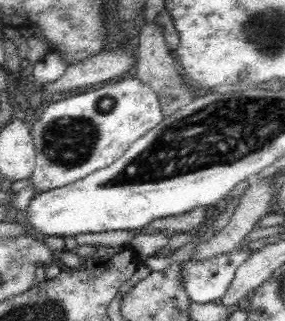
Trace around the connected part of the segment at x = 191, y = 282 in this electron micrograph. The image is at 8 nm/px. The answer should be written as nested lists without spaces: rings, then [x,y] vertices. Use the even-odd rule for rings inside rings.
[[[247,248],[233,250],[211,259],[184,263],[183,287],[188,298],[197,303],[208,303],[222,298],[235,278],[240,264],[252,254]]]

